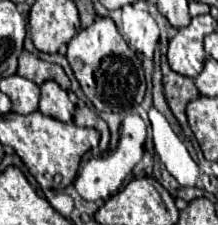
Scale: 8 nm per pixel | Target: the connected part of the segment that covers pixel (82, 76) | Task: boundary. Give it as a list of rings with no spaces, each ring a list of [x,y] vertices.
[[[96,17],[96,21],[82,29],[68,43],[68,63],[78,79],[84,95],[98,111],[124,113],[142,103],[146,95],[146,77],[142,57],[122,39],[110,17]]]

